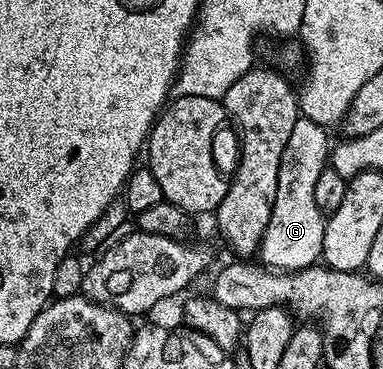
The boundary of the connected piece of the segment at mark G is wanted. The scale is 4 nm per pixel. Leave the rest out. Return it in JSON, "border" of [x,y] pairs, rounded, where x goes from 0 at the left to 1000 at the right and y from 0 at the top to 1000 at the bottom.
{"border":[[[786,314],[765,336],[765,350],[755,363],[755,377],[744,390],[744,407],[734,407],[734,463],[723,469],[723,537],[713,537],[713,558],[702,580],[702,607],[692,612],[692,634],[676,659],[676,678],[671,686],[674,702],[687,702],[684,713],[700,729],[726,732],[734,737],[783,737],[789,726],[809,726],[825,713],[843,691],[843,659],[849,656],[849,588],[838,569],[828,569],[828,547],[817,528],[828,482],[838,472],[838,461],[849,461],[859,450],[859,388],[854,390],[856,355],[838,339],[817,331],[812,322]]]}

